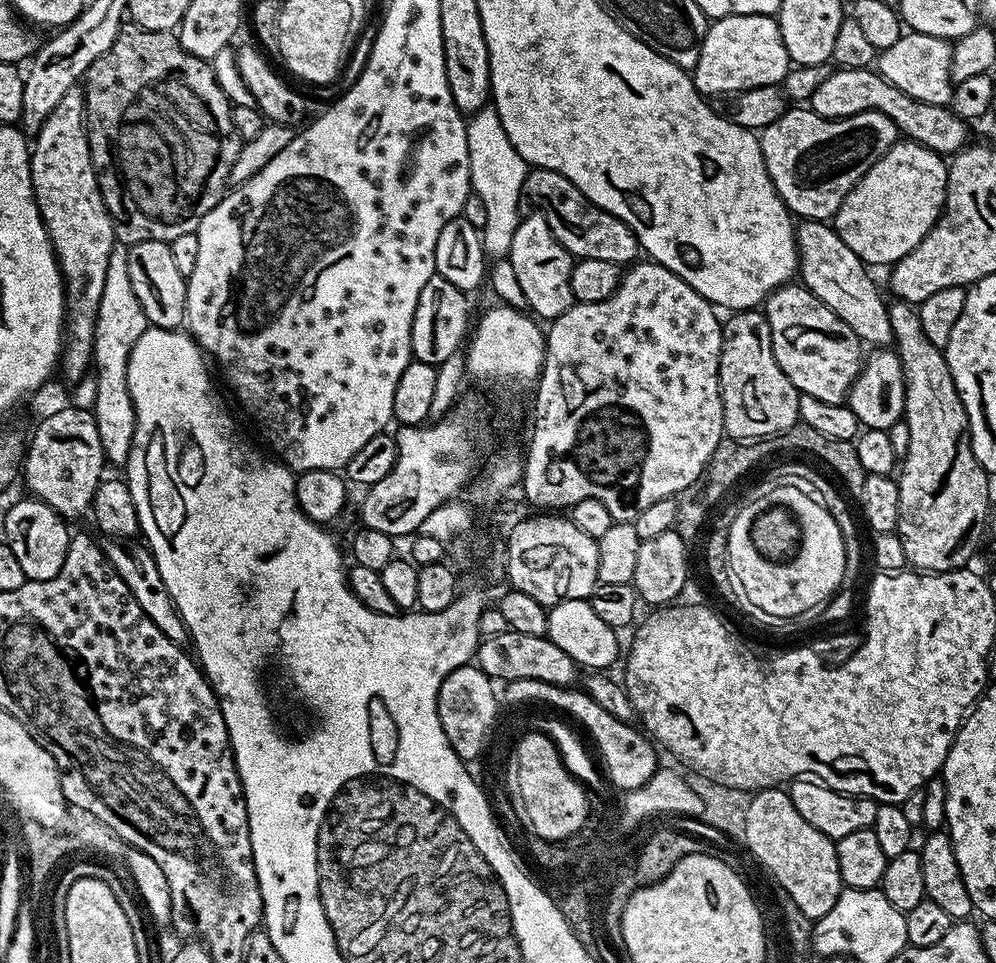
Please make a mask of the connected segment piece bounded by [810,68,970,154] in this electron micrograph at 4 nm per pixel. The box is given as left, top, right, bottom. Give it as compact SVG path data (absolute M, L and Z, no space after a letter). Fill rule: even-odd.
M836 68L829 71L826 82L814 90L810 101L813 112L827 120L841 120L863 112L881 112L894 122L897 133L904 132L909 141L921 144L932 152L955 154L969 143L969 125L961 116L955 116L951 107L934 106L930 102L918 102L910 94L902 94L898 86L890 86L886 78L872 68Z

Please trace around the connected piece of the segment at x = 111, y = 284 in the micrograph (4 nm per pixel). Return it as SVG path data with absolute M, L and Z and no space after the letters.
M117 243L111 248L110 263L103 286L102 302L99 303L93 344L94 377L97 392L92 411L98 422L98 434L102 441L105 459L112 465L123 467L129 458L133 432L136 429L136 411L129 394L128 362L134 343L150 325L134 294L129 276L129 245Z

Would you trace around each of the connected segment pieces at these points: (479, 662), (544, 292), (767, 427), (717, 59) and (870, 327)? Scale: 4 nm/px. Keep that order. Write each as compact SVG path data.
M511 630L502 634L483 637L476 647L474 663L493 682L509 680L538 680L550 682L556 687L569 687L578 678L578 665L564 650L554 645L546 636L534 637L531 634L518 634Z
M532 210L529 216L527 213L521 219L514 230L514 242L506 259L518 274L518 282L522 285L522 294L526 294L528 308L541 321L557 320L567 308L572 307L574 301L570 290L570 274L574 257L552 236L550 226L539 210Z
M736 310L722 324L724 341L720 351L720 393L724 403L724 430L731 439L741 442L760 442L763 436L775 437L787 428L794 427L800 419L798 402L801 393L786 378L782 366L774 358L770 326L760 310Z
M727 16L709 23L702 54L698 54L698 62L690 75L701 96L727 97L758 86L779 85L789 67L786 42L782 42L780 21L776 16Z
M801 219L796 224L796 251L798 276L804 287L809 288L829 308L854 330L854 334L868 346L892 344L892 331L888 317L888 304L880 297L876 284L863 260L842 242L835 227L823 220Z

